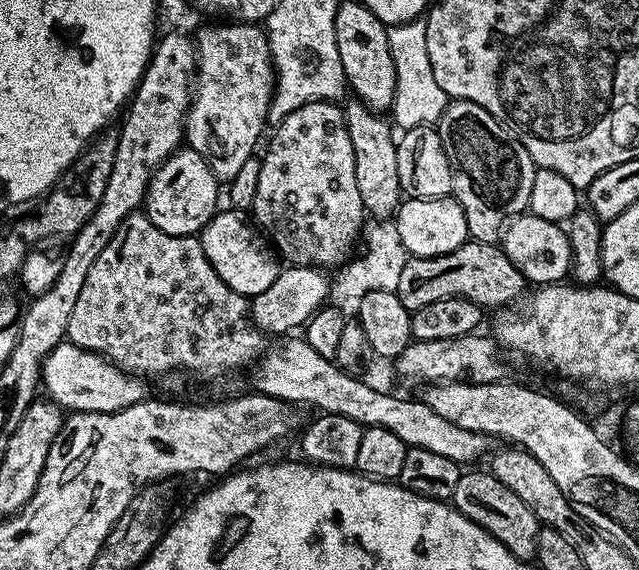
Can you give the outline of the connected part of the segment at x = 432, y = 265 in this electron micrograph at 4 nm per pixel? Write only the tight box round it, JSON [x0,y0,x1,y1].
[395,241,525,312]

